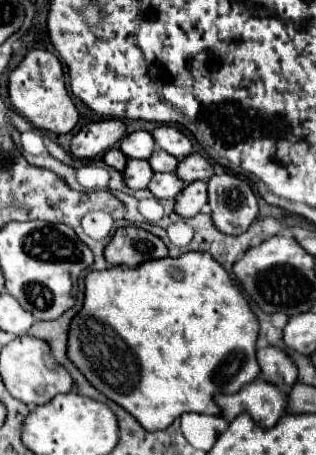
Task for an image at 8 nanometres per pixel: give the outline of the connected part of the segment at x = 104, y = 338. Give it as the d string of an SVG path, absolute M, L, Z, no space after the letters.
M186 252L178 258L162 258L162 260L148 260L136 268L126 266L112 266L106 270L92 270L84 280L84 304L82 310L72 318L72 326L68 330L68 360L86 376L86 380L100 390L106 398L120 404L128 414L132 414L144 430L164 430L168 428L174 418L182 416L184 412L198 412L198 414L218 414L220 408L214 404L214 394L236 394L242 386L252 382L260 374L260 366L256 362L256 336L258 336L258 320L252 314L244 294L240 288L228 278L228 272L212 260L208 254L200 252Z

